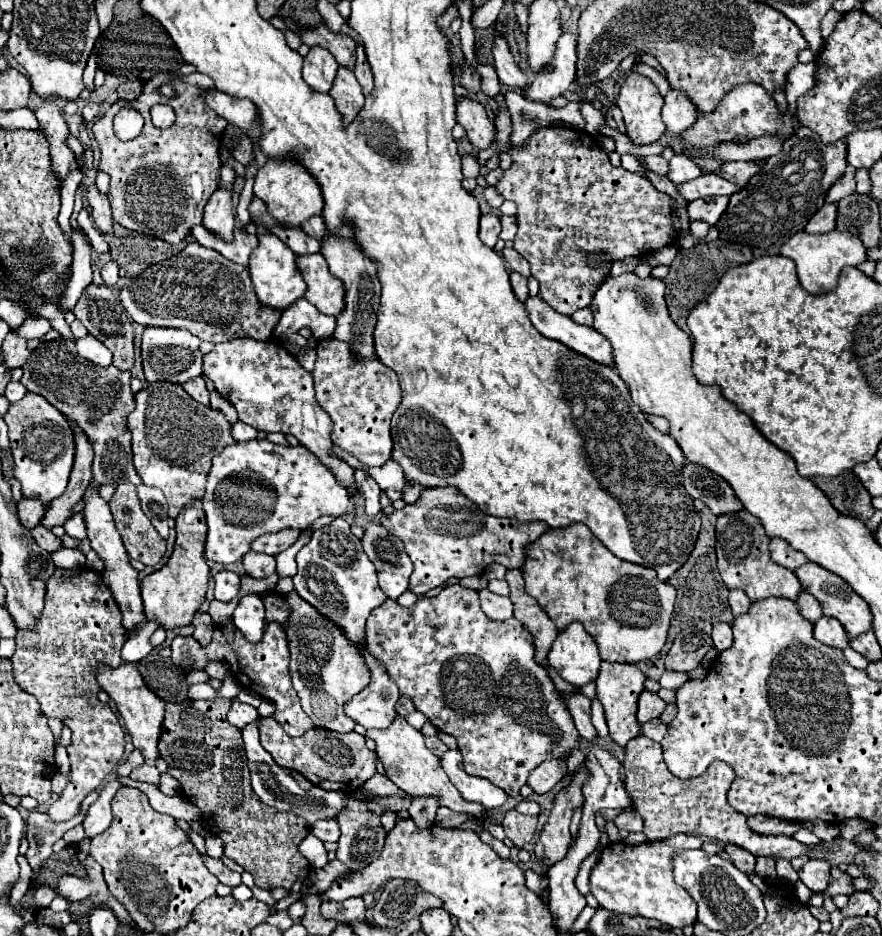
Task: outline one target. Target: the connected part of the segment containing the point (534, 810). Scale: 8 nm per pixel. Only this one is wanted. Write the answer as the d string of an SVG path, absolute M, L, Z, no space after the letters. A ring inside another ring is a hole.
M524 799L524 801L520 801L518 805L516 805L516 811L518 813L526 813L526 815L538 815L540 813L540 807L538 807L538 803L536 801L532 801L532 799Z

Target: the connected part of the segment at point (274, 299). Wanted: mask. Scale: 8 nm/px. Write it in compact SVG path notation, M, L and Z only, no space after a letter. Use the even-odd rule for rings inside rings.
M266 233L266 235L258 235L258 239L260 239L260 247L256 249L256 255L252 255L252 263L248 267L254 283L254 291L262 305L284 311L292 303L302 299L306 293L306 283L296 267L296 255L276 235Z

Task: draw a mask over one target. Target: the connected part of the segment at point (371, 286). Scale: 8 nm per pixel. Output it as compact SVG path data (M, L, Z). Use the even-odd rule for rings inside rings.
M342 227L340 231L326 231L326 239L322 243L320 253L326 257L328 267L332 271L332 275L336 275L346 289L346 297L344 297L344 311L336 317L338 325L334 331L334 339L344 341L352 355L360 361L360 359L378 359L376 355L376 347L374 347L374 327L376 327L376 307L378 307L378 299L380 299L380 283L376 279L376 267L374 263L360 251L360 247L352 241L352 229L350 227Z

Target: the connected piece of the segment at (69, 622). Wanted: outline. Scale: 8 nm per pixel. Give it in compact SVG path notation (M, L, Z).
M88 567L56 569L46 583L46 605L40 617L40 633L30 633L36 661L26 661L26 633L18 631L12 665L18 687L38 699L42 713L46 717L58 717L72 729L72 743L68 745L72 763L70 783L48 809L54 821L66 821L78 813L82 799L104 783L124 755L124 731L108 703L98 699L100 685L96 683L94 671L98 663L110 667L122 663L120 649L126 629L112 593L102 583L102 575Z

